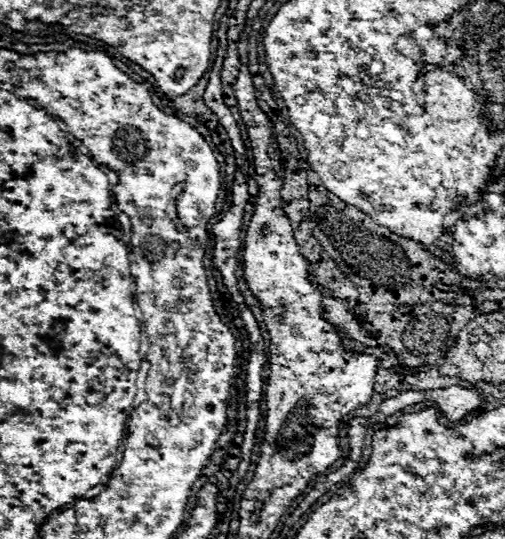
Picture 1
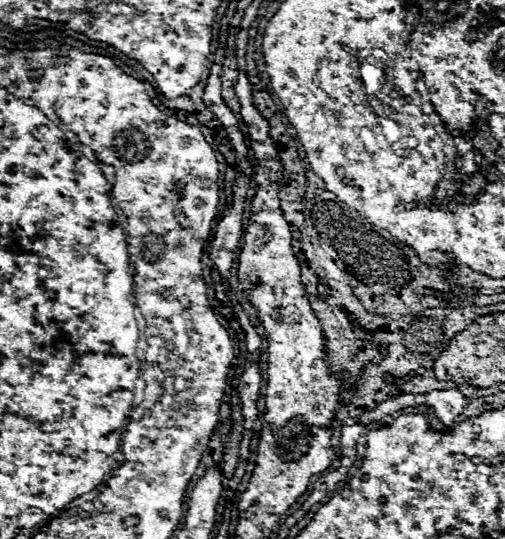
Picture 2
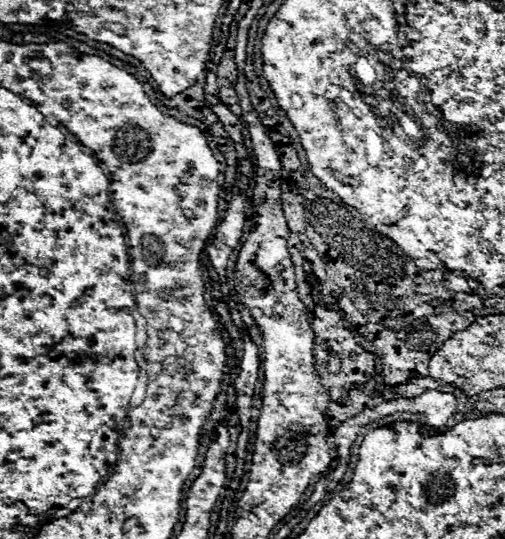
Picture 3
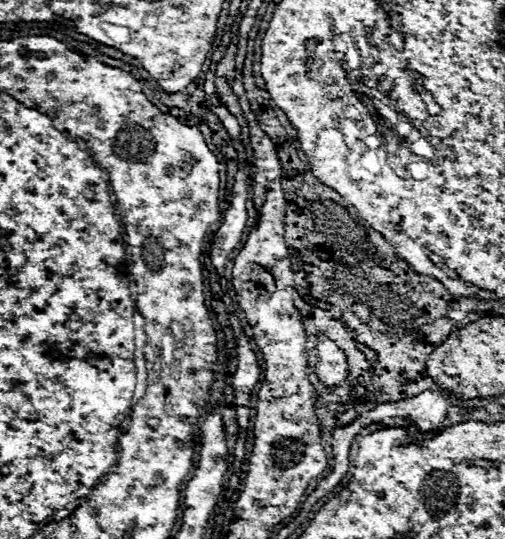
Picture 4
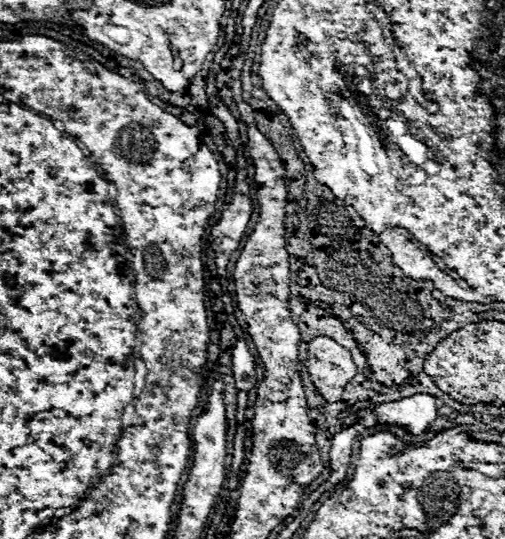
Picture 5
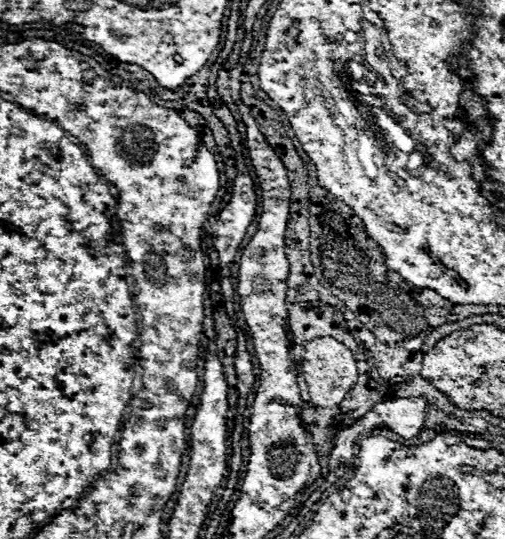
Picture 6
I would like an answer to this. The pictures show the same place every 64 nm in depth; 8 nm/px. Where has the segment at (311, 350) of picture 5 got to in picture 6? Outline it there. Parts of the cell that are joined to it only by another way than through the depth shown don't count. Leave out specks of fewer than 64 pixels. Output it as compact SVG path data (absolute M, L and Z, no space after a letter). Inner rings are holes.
M322 336L306 344L302 352L302 374L308 384L312 404L320 408L332 408L338 402L342 402L358 378L356 360L354 360L352 350L332 336Z

